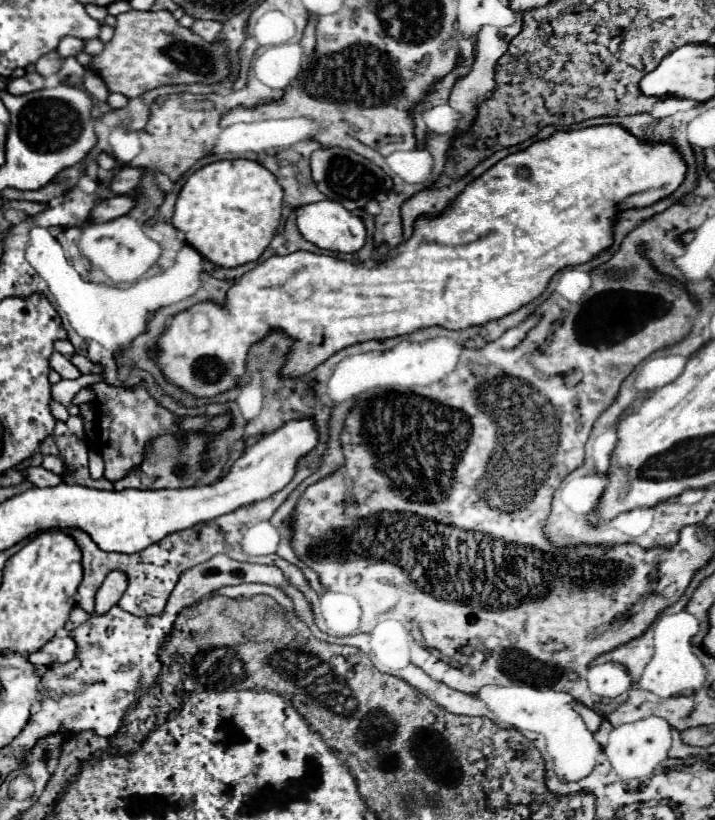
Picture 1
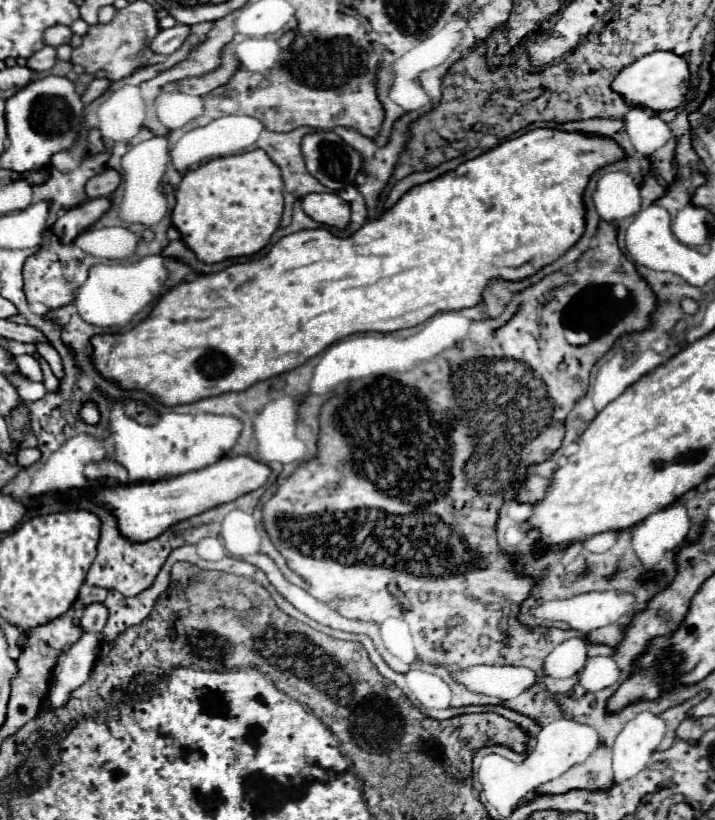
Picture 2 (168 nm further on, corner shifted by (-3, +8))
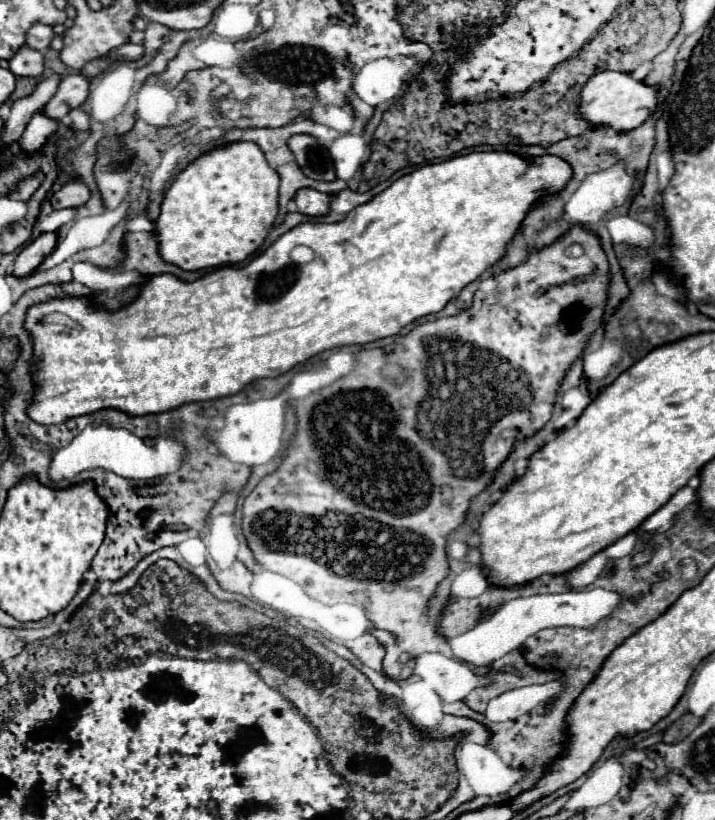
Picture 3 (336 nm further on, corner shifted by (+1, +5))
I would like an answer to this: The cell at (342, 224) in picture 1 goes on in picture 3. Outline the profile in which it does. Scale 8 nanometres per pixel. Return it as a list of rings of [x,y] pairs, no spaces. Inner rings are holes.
[[[298,189],[298,193],[294,195],[294,201],[296,201],[300,213],[310,215],[310,217],[318,217],[318,215],[328,213],[330,195],[316,191],[316,189]]]

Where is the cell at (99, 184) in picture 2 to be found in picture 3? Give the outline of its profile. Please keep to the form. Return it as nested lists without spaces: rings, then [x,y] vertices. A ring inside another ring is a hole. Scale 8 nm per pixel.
[[[70,181],[50,197],[50,203],[54,209],[66,209],[66,207],[80,207],[88,199],[90,189],[80,181]]]

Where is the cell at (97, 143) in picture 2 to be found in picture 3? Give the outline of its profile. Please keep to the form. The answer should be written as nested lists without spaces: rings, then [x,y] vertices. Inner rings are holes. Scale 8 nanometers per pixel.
[[[78,107],[78,109],[70,109],[68,117],[72,119],[72,125],[74,125],[76,129],[82,129],[82,131],[88,131],[88,129],[90,129],[88,115],[82,111],[82,107]]]

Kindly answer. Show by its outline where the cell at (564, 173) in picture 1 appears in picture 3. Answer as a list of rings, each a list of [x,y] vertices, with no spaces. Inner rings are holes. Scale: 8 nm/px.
[[[500,151],[468,153],[462,157],[452,157],[442,163],[430,163],[430,165],[418,167],[416,171],[402,175],[390,187],[386,187],[382,193],[372,197],[372,201],[354,207],[346,215],[346,219],[342,219],[338,223],[318,223],[316,221],[316,223],[296,225],[288,233],[280,235],[262,255],[254,257],[246,265],[246,269],[222,267],[222,269],[216,269],[192,283],[184,283],[184,281],[176,279],[174,275],[152,275],[152,277],[148,277],[146,285],[140,285],[136,299],[118,311],[108,311],[108,309],[96,307],[94,303],[88,301],[88,297],[62,297],[62,299],[50,299],[44,303],[30,305],[26,309],[24,329],[32,337],[34,353],[30,359],[32,399],[30,399],[26,415],[40,425],[56,425],[56,423],[64,423],[64,421],[80,417],[80,415],[96,413],[100,409],[118,409],[122,413],[130,413],[130,417],[164,413],[164,411],[172,411],[184,403],[210,401],[210,399],[234,395],[240,389],[244,389],[248,383],[252,383],[256,379],[264,379],[264,377],[278,377],[278,375],[290,371],[292,367],[296,367],[298,363],[304,363],[306,359],[310,359],[322,351],[338,349],[344,345],[366,345],[376,339],[396,335],[404,325],[416,321],[418,317],[438,313],[452,297],[456,297],[462,291],[462,287],[466,287],[470,281],[474,281],[486,267],[490,267],[498,259],[502,259],[506,243],[518,233],[522,219],[532,209],[532,203],[536,203],[536,199],[546,193],[556,193],[556,191],[564,189],[564,185],[568,183],[570,177],[572,177],[570,165],[554,155],[546,155],[546,157],[536,159],[536,163],[528,163],[512,153],[500,153]],[[296,245],[310,247],[314,251],[314,259],[310,263],[294,267],[294,263],[290,259],[290,251]],[[54,313],[60,313],[64,317],[64,321],[54,323]]]

